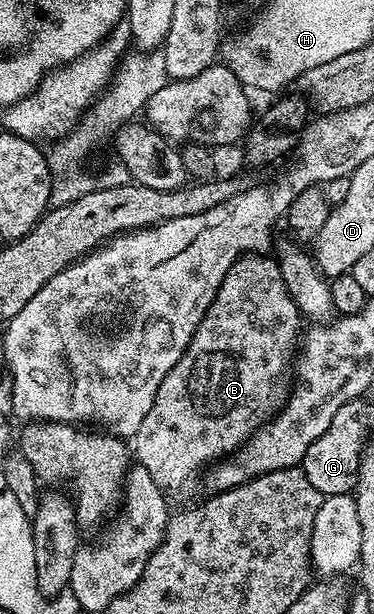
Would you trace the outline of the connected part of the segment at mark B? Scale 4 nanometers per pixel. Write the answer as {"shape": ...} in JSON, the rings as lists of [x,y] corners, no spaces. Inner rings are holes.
{"shape":[[[248,254],[240,256],[237,262],[233,262],[233,266],[229,266],[229,274],[225,274],[225,278],[205,314],[205,318],[201,318],[201,326],[197,326],[193,338],[189,342],[185,354],[181,354],[177,366],[173,366],[173,370],[169,370],[169,374],[165,374],[165,382],[161,382],[161,386],[153,398],[153,407],[150,408],[149,414],[145,414],[145,422],[141,422],[141,430],[137,430],[133,437],[133,443],[135,443],[135,448],[133,444],[134,459],[149,470],[153,482],[157,482],[157,486],[163,489],[164,493],[172,494],[171,492],[177,491],[178,488],[185,487],[199,471],[202,473],[208,466],[214,465],[216,462],[238,452],[243,447],[244,440],[248,440],[258,428],[262,428],[275,415],[281,404],[279,383],[282,382],[283,375],[286,372],[288,375],[293,364],[293,357],[297,352],[297,345],[301,340],[299,323],[301,323],[299,308],[293,302],[293,298],[285,286],[283,272],[279,269],[278,259],[267,254]]]}

